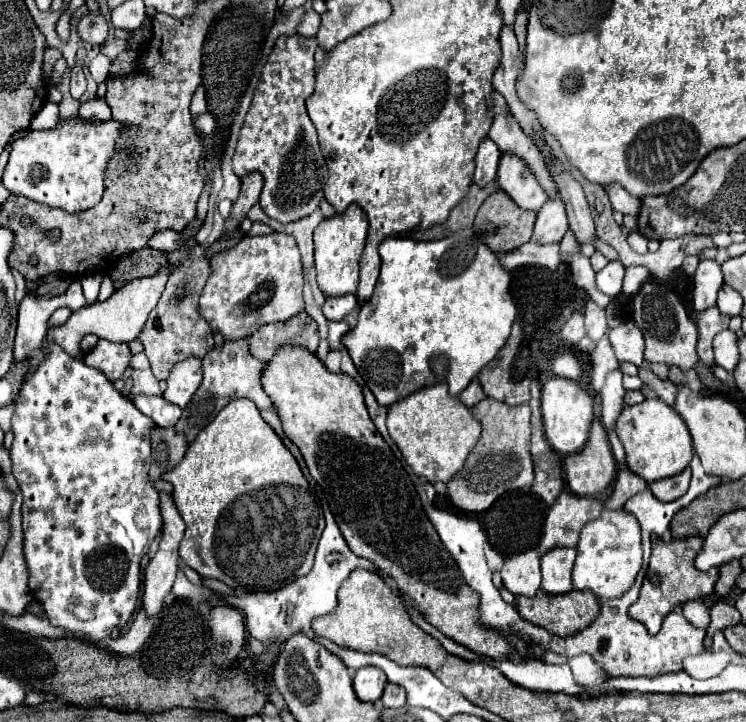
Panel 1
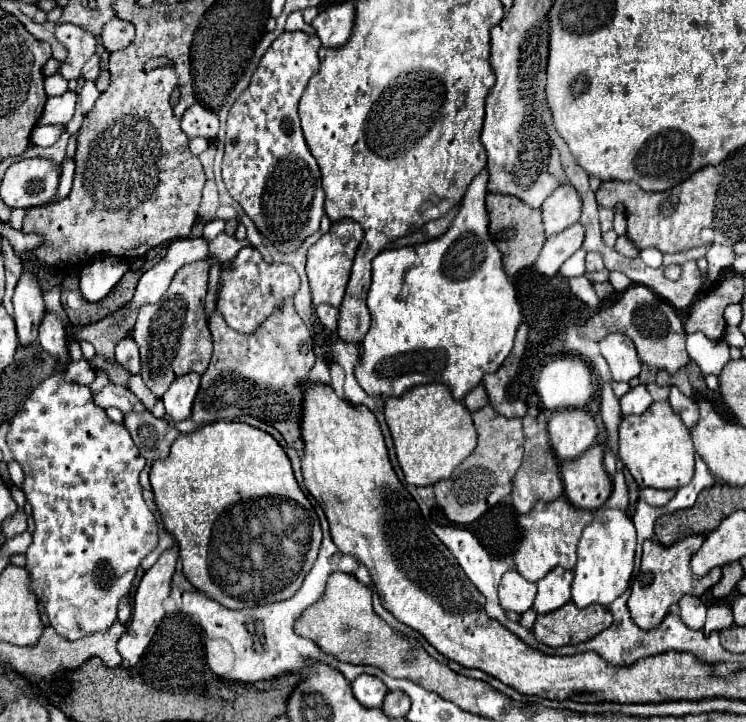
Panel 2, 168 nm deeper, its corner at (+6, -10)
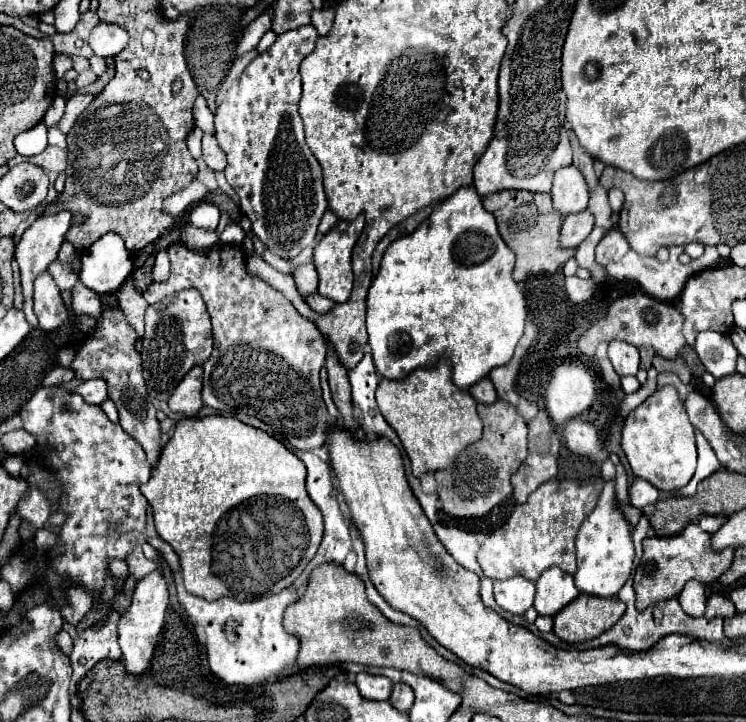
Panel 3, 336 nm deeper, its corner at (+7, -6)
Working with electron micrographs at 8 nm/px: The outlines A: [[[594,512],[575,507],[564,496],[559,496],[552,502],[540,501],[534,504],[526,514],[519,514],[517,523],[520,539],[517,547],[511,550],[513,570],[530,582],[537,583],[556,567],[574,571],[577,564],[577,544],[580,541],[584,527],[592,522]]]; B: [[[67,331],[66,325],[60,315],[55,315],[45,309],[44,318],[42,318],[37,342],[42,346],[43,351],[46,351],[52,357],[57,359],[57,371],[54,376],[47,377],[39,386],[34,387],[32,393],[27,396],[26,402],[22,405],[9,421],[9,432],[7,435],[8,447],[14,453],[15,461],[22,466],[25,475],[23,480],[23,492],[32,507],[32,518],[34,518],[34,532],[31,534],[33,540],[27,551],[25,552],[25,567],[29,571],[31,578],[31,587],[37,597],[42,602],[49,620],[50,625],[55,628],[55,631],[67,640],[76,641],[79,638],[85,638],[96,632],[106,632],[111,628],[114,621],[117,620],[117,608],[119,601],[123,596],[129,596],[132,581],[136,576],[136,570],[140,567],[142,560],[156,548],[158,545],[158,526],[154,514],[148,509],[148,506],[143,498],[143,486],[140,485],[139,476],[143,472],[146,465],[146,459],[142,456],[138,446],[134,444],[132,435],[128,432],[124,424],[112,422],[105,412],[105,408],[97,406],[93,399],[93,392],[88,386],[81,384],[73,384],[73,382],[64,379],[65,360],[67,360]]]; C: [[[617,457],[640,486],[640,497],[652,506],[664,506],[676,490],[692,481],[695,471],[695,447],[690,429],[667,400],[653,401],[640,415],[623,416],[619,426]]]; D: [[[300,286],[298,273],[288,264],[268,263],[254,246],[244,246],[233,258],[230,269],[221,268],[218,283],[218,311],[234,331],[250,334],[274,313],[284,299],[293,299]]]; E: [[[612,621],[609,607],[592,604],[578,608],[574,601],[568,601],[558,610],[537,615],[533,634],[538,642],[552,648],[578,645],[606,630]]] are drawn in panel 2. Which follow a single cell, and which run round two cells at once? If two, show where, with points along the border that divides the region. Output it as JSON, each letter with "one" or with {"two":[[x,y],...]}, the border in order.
{"A":"one","B":"one","C":{"two":[[640,488],[649,486],[675,491]]},"D":"one","E":"one"}

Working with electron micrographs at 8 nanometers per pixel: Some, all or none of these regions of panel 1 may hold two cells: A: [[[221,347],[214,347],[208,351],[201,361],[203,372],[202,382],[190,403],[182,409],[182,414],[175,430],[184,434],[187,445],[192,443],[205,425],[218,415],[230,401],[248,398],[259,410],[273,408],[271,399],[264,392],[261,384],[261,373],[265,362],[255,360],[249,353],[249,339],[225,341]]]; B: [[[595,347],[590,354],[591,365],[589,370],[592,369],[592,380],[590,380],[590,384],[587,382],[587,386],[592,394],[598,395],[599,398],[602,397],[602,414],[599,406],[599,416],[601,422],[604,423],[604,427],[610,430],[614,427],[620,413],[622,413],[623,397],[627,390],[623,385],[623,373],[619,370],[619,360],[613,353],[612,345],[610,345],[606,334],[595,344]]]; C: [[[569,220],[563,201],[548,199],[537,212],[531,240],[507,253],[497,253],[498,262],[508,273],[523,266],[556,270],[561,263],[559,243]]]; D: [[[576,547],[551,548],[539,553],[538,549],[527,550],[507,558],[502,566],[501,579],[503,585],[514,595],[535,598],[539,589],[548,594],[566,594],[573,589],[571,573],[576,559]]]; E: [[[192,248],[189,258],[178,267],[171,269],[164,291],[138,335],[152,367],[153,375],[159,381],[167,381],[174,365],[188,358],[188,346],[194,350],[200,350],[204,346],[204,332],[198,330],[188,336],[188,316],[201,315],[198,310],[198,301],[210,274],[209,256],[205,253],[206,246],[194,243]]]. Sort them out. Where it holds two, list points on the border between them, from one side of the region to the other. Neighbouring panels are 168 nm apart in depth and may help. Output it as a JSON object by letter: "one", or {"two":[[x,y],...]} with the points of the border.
{"A":"one","B":{"two":[[618,369],[611,369],[605,374],[598,394]]},"C":{"two":[[531,240],[534,239],[542,244],[558,243]]},"D":{"two":[[541,553],[540,571],[541,588]]},"E":"one"}

